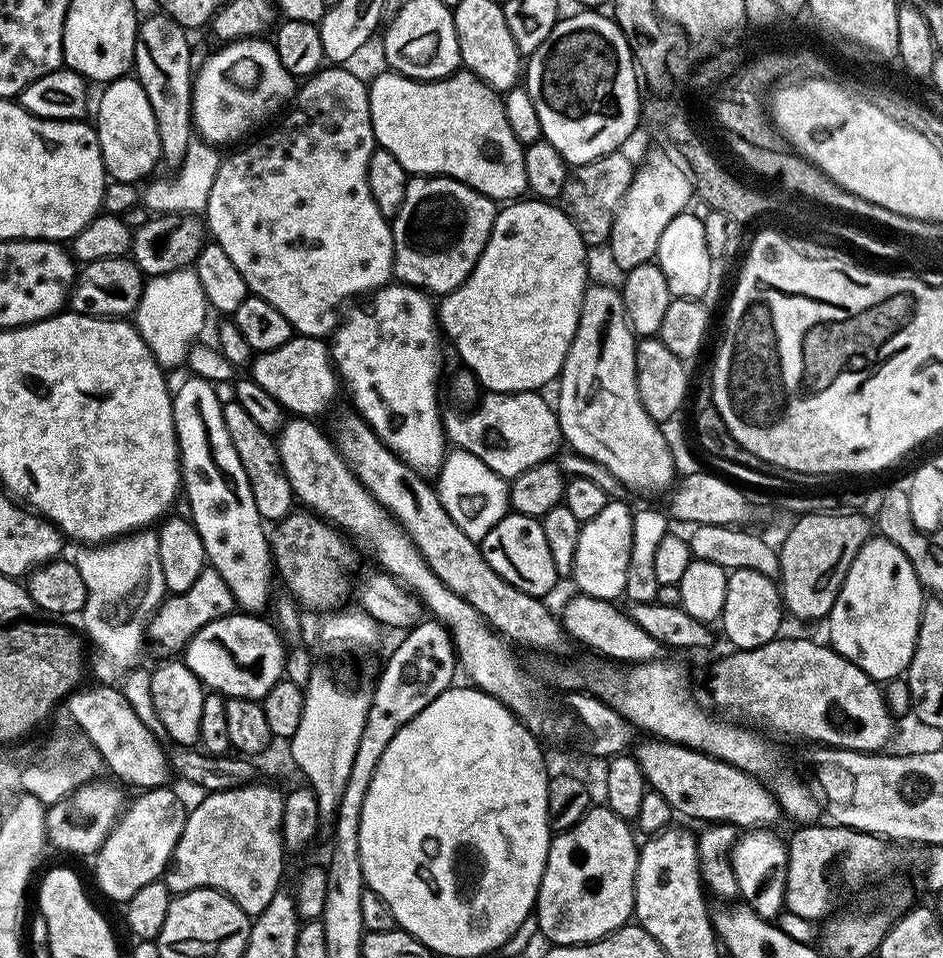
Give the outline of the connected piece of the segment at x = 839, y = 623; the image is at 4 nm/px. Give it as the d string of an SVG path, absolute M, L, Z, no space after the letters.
M879 534L873 535L862 546L862 550L858 550L854 562L850 562L850 570L842 582L838 598L826 617L827 639L838 654L858 665L872 680L887 682L903 677L914 654L920 611L924 608L925 599L925 589L914 574L910 558L906 558L906 554L902 554L902 550L894 546L894 542L885 540Z

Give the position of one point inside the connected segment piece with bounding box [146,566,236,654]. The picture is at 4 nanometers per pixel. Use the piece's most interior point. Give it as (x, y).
(180, 616)

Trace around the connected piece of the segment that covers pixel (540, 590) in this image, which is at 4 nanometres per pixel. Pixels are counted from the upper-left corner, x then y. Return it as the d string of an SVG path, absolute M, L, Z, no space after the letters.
M509 511L489 532L483 533L479 541L480 552L486 562L510 586L537 598L547 597L547 592L558 583L554 558L546 534L542 534L540 520L534 516L523 516Z

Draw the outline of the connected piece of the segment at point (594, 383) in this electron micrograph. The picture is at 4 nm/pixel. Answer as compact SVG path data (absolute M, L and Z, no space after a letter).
M593 283L584 289L584 301L580 307L580 325L576 327L574 338L570 342L570 350L564 359L564 369L560 371L558 377L558 385L560 384L560 397L554 400L556 416L560 419L560 435L563 443L568 444L580 456L585 456L588 460L593 460L596 464L601 464L610 475L616 480L621 480L628 488L633 488L636 492L664 492L667 493L673 487L676 476L676 464L672 461L672 448L668 445L668 440L664 437L664 432L659 423L650 418L650 414L646 414L646 410L640 401L638 394L638 386L636 385L636 345L637 337L632 331L632 327L628 324L628 315L624 309L624 297L619 291L616 292L612 288L607 288L604 284Z

